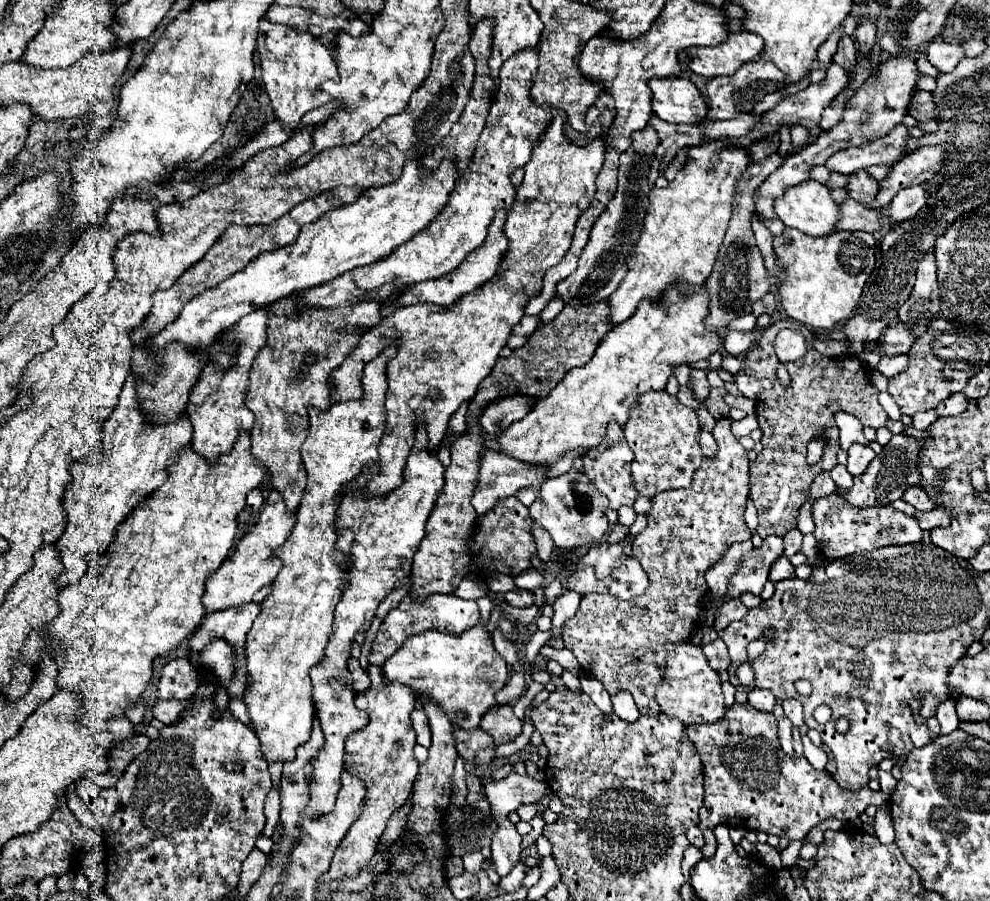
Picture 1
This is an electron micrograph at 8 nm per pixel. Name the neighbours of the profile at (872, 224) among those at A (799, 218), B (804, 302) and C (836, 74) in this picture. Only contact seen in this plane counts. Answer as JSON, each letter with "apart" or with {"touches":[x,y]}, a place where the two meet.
{"A":{"touches":[842,216]},"B":{"touches":[855,231]},"C":"apart"}

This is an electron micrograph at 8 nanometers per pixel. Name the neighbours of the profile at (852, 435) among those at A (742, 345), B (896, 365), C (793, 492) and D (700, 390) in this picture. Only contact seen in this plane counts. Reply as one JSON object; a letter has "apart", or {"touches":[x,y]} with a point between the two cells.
{"A":"apart","B":"apart","C":{"touches":[837,426]},"D":"apart"}

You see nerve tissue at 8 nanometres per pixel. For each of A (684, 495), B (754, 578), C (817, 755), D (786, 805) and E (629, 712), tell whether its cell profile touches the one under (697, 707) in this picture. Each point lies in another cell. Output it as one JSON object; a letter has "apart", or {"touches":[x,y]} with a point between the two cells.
{"A":{"touches":[664,672]},"B":"apart","C":"apart","D":{"touches":[709,723]},"E":"apart"}

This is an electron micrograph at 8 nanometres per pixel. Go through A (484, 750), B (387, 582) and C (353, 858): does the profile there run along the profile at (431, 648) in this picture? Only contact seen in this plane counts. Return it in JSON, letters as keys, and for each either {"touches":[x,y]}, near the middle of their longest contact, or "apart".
{"A":{"touches":[466,729]},"B":"apart","C":{"touches":[399,682]}}

